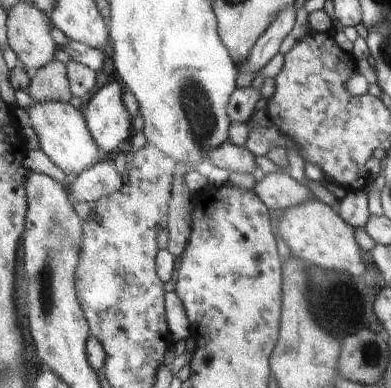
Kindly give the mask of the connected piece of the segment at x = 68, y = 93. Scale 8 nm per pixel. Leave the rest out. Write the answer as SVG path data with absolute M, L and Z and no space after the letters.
M58 60L48 65L47 68L33 73L29 90L35 104L42 105L50 101L70 103L73 95L68 75L68 64Z

